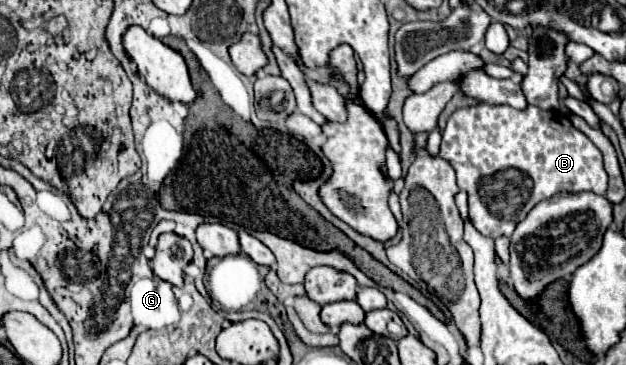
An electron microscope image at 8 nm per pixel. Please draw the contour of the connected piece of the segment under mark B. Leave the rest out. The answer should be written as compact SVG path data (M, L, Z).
M477 104L455 110L443 130L439 156L453 166L457 186L469 196L469 220L481 234L493 240L499 236L511 236L515 226L529 214L533 206L557 192L589 190L603 196L607 190L607 172L603 170L603 158L597 146L583 132L579 132L565 114L541 110L537 106L515 110L503 104Z

